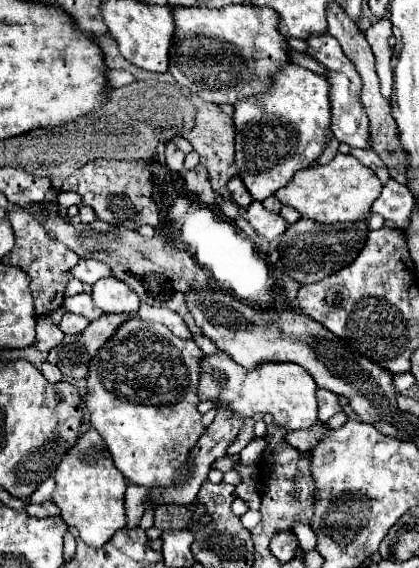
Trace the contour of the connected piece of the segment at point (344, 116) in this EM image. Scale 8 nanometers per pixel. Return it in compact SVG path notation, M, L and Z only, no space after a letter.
M324 33L324 35L310 35L306 39L306 53L324 67L324 77L330 83L330 91L328 93L330 93L330 111L332 111L332 117L330 117L332 135L340 143L364 149L368 145L368 117L364 113L364 107L362 107L362 101L360 101L362 81L360 81L360 75L358 75L356 67L344 55L340 43L328 33Z

